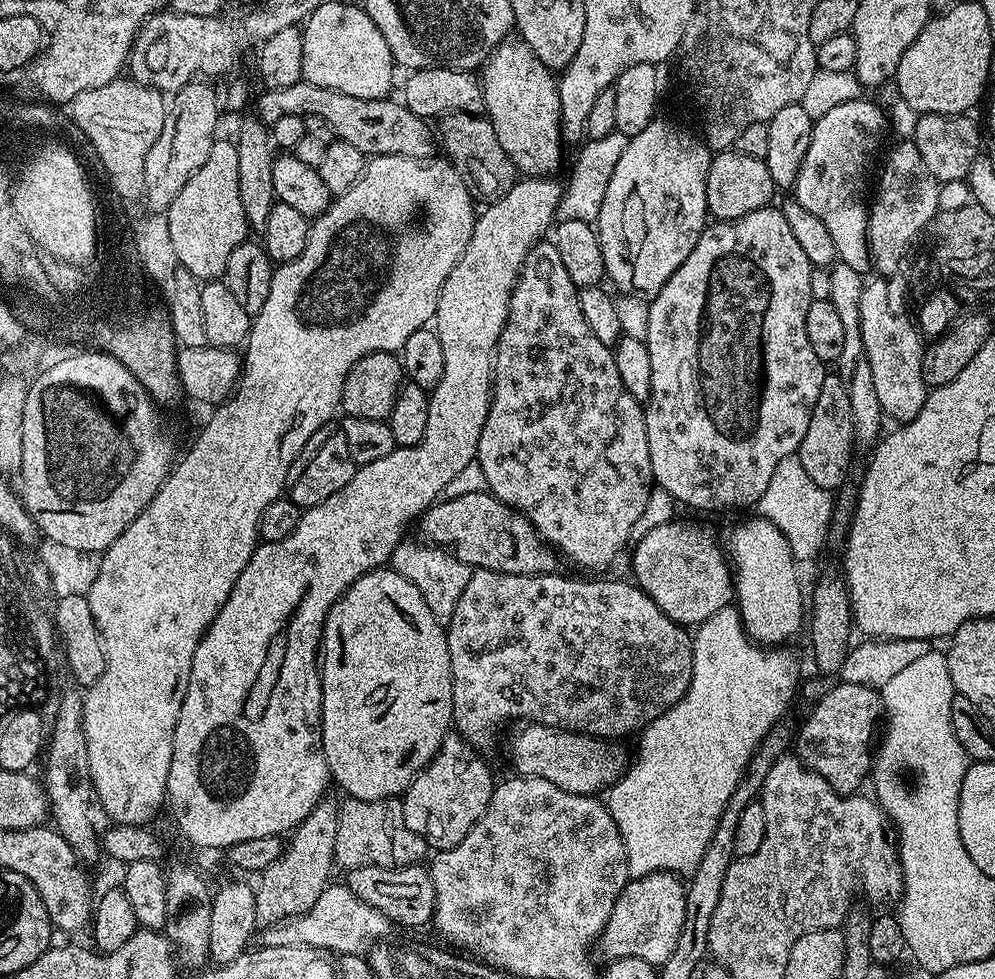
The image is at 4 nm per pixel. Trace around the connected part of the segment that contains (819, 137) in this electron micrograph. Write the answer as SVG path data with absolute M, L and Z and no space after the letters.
M861 98L842 102L842 106L834 106L834 110L815 117L810 134L810 147L806 150L806 158L802 158L802 166L798 170L798 178L794 185L794 198L814 218L822 218L826 225L826 231L830 239L834 241L837 261L850 270L858 270L861 274L868 274L873 271L872 255L868 249L868 209L869 201L866 197L870 192L870 180L868 184L868 167L872 164L872 155L880 148L884 140L884 127L888 120L884 112L872 100Z

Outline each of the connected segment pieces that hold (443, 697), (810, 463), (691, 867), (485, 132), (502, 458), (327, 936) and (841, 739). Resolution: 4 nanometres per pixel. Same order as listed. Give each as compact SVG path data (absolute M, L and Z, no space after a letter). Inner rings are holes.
M385 566L368 572L358 578L340 595L338 602L330 606L324 623L324 639L322 641L322 659L320 666L320 685L322 686L322 714L320 729L322 730L322 746L328 763L328 775L333 781L340 783L340 788L353 800L391 800L399 797L415 776L434 758L434 754L442 746L445 736L453 727L452 722L452 671L450 670L450 646L445 625L430 614L430 606L426 606L426 598L418 594L418 586L414 586L402 574L393 572Z
M825 375L822 390L818 390L818 402L814 402L814 410L810 414L810 426L806 426L806 434L798 449L802 467L818 486L835 493L849 483L848 471L852 468L852 448L855 444L854 418L850 414L846 386L842 386L839 375Z
M712 620L702 622L692 636L692 677L686 694L670 710L639 733L640 750L636 762L607 789L608 813L622 834L626 850L628 875L632 878L655 872L670 872L681 878L691 877L702 860L715 827L727 802L744 777L756 747L773 731L784 716L796 683L800 680L800 664L788 646L764 647L748 644L712 644Z
M449 112L439 121L440 136L438 144L448 163L460 171L460 175L468 181L469 189L484 202L502 198L514 187L518 173L514 162L502 150L502 142L498 142L498 134L494 134L494 126L487 115L474 112Z
M551 242L535 244L522 266L516 285L512 287L512 297L508 307L506 326L496 343L496 355L492 366L492 401L486 414L486 426L482 426L482 438L478 438L478 450L475 463L479 464L487 491L497 496L502 503L524 515L536 528L541 540L551 544L561 557L573 560L580 568L604 568L624 547L627 549L631 541L631 531L646 508L654 489L652 467L650 466L650 442L646 442L646 422L641 401L635 400L622 386L622 374L618 374L616 357L613 349L608 348L598 338L594 338L594 330L586 326L586 318L582 318L580 293L574 282L570 282L570 274L566 274L566 266L562 266L562 258Z
M333 883L306 910L306 914L298 914L289 920L283 920L277 924L269 924L259 933L258 940L263 947L274 946L306 946L307 948L323 948L329 954L340 956L354 956L369 951L377 942L383 941L391 932L394 925L391 920L374 906L362 902L343 883ZM264 932L264 933L263 933Z
M836 682L836 685L817 702L812 713L804 720L796 736L795 755L805 768L826 778L838 794L854 796L861 791L864 779L869 779L874 767L873 753L868 753L872 735L876 732L876 719L881 719L884 701L873 685L858 686Z

